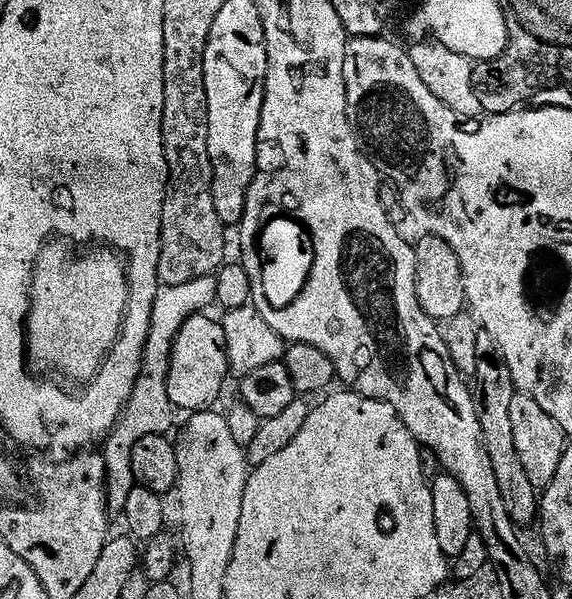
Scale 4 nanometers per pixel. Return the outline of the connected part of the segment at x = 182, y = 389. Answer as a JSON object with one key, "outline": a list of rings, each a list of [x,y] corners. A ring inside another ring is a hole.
{"outline":[[[209,313],[193,314],[182,324],[174,339],[170,354],[168,394],[171,405],[195,412],[209,407],[229,373],[227,336],[221,321],[210,318]]]}

